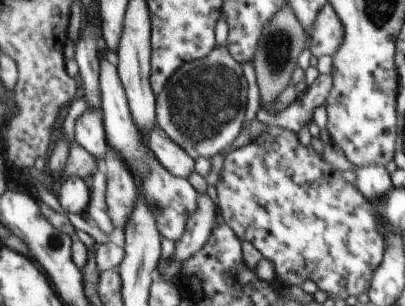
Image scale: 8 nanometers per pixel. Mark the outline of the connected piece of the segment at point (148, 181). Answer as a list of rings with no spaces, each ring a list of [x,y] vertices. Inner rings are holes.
[[[103,44],[97,50],[97,60],[99,60],[98,86],[100,91],[100,116],[101,124],[105,134],[106,147],[113,148],[121,160],[125,162],[127,170],[134,178],[134,184],[139,188],[141,200],[147,204],[155,218],[157,232],[163,238],[167,238],[175,243],[183,237],[184,230],[187,228],[188,218],[195,213],[195,190],[187,180],[181,180],[169,174],[167,170],[147,150],[141,142],[141,134],[131,122],[124,91],[116,72],[117,56],[115,52],[109,52]]]

